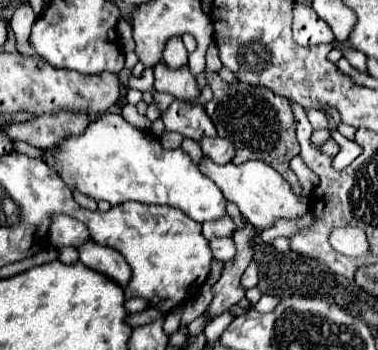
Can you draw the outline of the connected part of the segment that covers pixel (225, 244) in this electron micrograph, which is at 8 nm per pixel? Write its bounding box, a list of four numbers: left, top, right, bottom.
[211,237,235,261]

